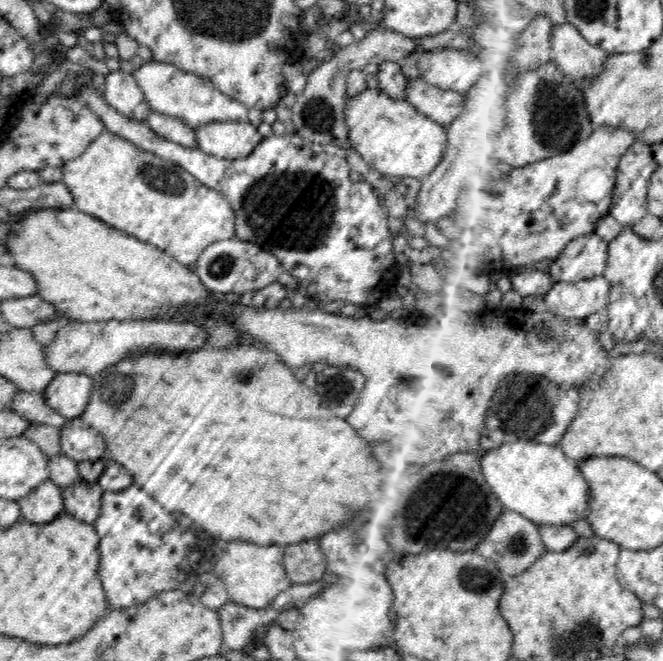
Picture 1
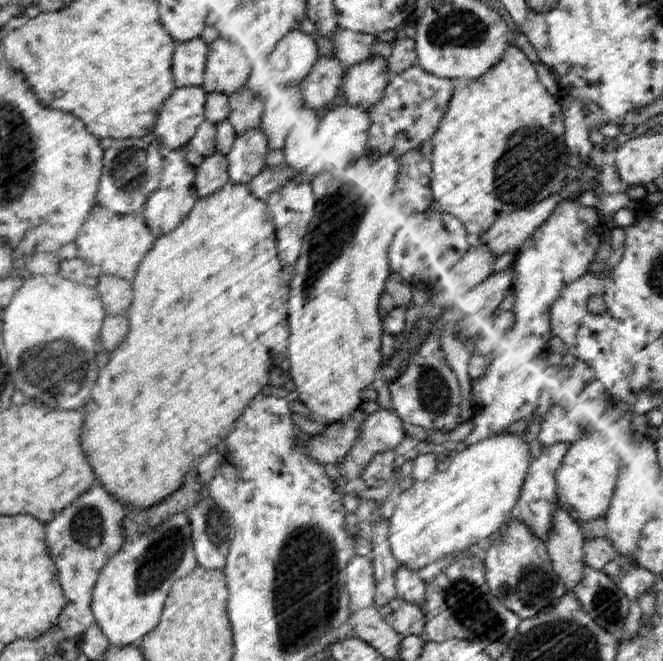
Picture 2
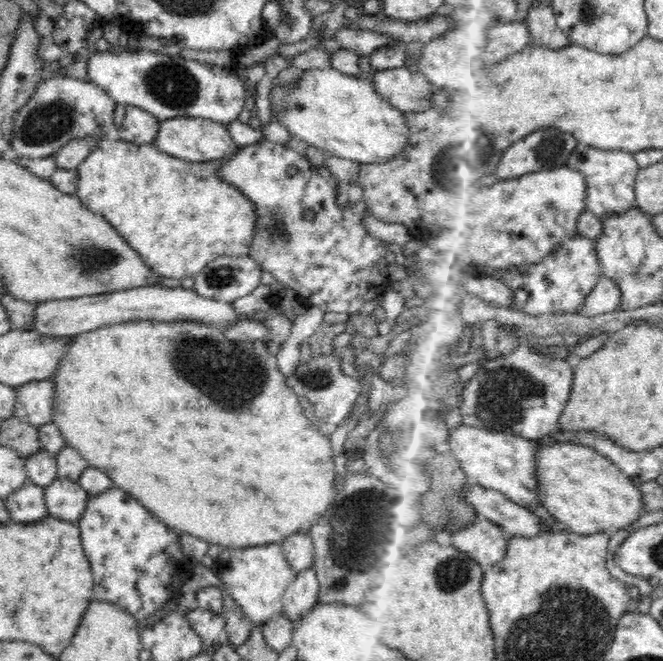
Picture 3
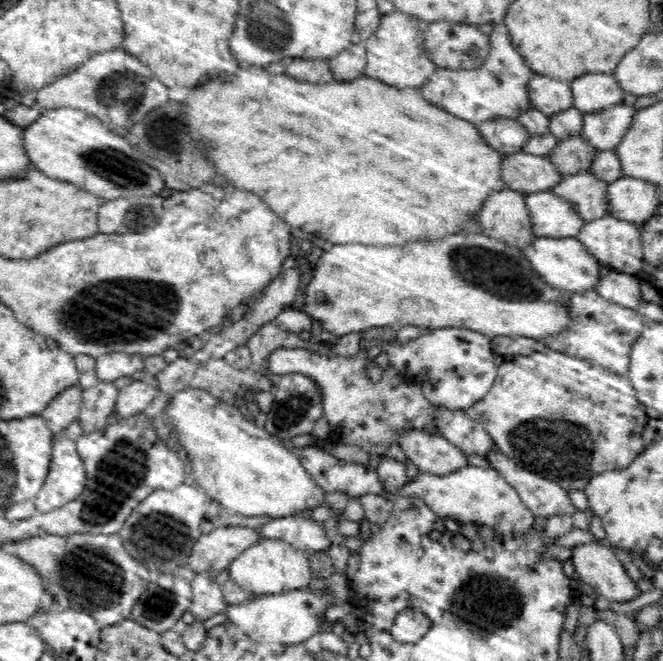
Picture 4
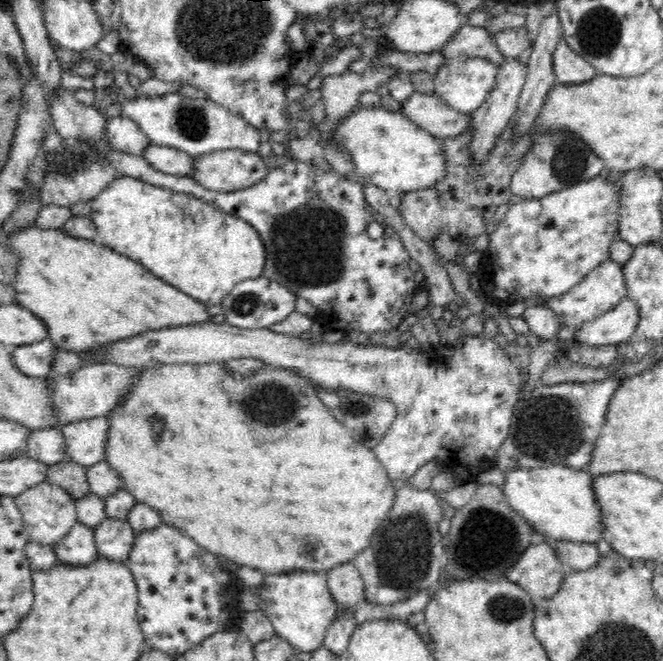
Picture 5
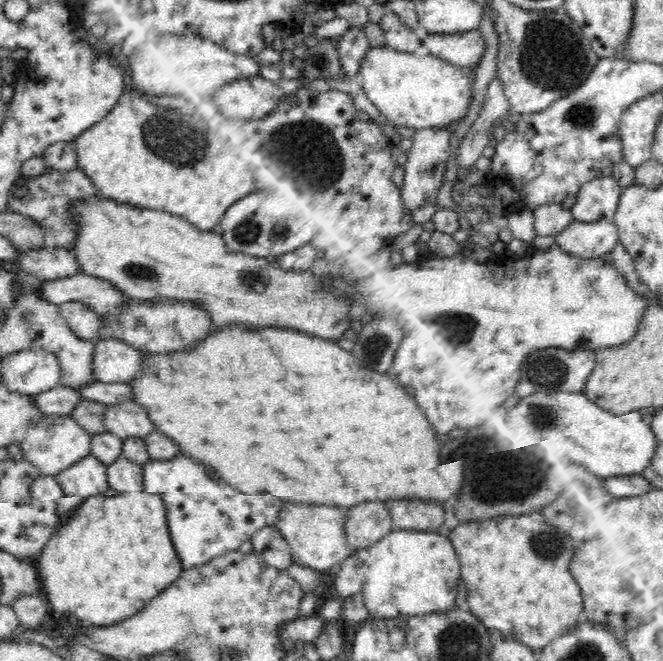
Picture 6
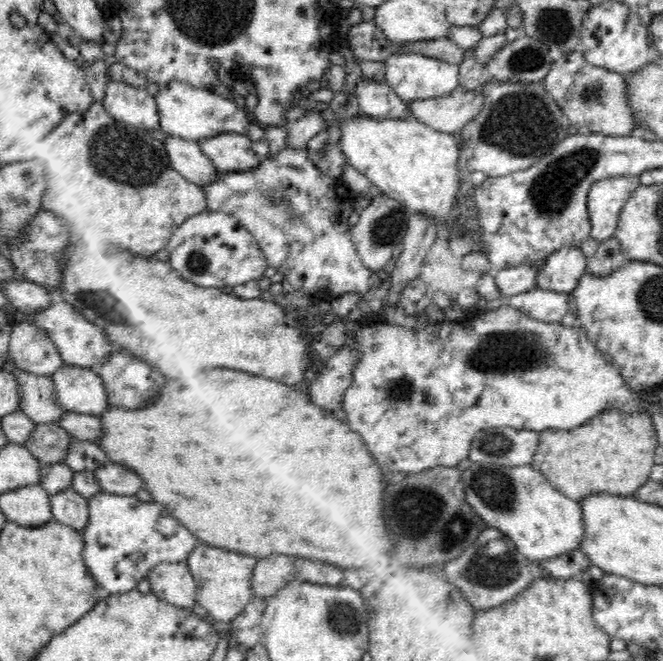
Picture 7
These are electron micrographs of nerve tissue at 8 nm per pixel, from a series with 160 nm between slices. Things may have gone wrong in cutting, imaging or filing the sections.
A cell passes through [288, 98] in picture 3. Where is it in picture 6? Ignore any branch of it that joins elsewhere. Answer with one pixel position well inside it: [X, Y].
[416, 90]

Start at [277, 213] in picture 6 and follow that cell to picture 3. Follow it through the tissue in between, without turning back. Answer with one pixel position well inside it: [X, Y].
[230, 278]

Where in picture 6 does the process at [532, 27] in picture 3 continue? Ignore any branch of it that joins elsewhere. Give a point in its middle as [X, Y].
[607, 21]

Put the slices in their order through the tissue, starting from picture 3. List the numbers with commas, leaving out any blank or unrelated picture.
3, 5, 1, 6, 7, 4, 2

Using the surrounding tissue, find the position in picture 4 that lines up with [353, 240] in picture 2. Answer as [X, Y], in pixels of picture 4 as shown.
[449, 288]

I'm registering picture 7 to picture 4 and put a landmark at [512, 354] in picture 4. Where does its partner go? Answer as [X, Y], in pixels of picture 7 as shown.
[149, 250]

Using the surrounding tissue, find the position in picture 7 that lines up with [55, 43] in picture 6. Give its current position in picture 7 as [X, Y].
[17, 59]

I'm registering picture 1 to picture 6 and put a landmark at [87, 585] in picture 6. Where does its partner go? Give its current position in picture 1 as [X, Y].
[23, 611]

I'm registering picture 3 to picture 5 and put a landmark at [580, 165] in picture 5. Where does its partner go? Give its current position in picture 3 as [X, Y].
[564, 139]

